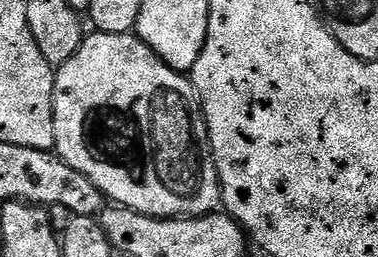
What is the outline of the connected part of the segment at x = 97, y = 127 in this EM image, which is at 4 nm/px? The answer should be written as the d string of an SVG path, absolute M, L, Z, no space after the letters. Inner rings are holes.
M92 32L85 37L84 42L55 71L56 83L52 93L52 115L54 116L54 136L56 144L55 153L59 154L70 168L78 168L82 176L90 176L94 184L104 193L109 203L124 206L139 214L151 218L201 218L203 214L219 211L222 206L220 196L220 177L212 159L212 149L208 143L208 129L204 127L204 111L200 109L200 98L192 86L191 77L185 76L181 71L170 68L145 42L131 34L101 34Z

